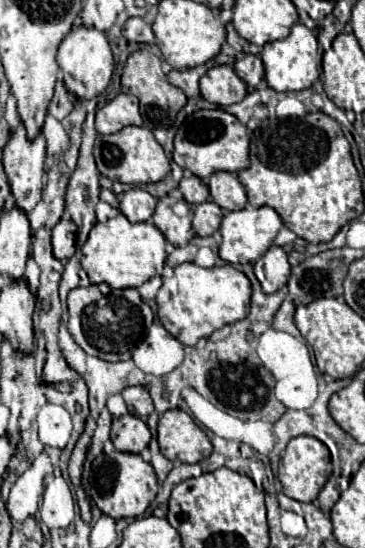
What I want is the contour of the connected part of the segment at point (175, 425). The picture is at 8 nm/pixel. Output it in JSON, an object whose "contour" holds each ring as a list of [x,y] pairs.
{"contour":[[[182,409],[166,411],[160,417],[158,445],[166,459],[180,463],[198,463],[212,453],[212,443],[206,433]]]}

